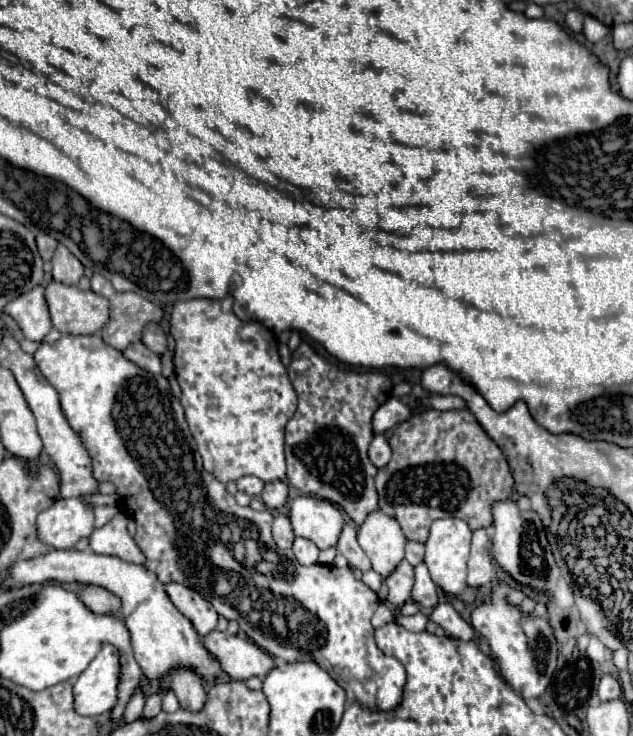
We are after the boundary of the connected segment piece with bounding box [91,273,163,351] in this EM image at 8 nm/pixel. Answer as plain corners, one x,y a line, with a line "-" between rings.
93,273
91,277
91,289
99,295
105,295
105,299
109,299
109,323
101,329
101,339
105,343
109,343
111,347
125,351
131,343
141,341
141,333
143,327
147,323
159,323
163,319
163,309
155,303
151,303
149,299
137,295
137,293
119,293
113,289
113,285
99,273

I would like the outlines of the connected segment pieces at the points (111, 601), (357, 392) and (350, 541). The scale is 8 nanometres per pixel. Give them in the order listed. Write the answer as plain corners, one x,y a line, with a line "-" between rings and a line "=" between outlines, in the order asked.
87,585
83,589
81,601
85,603
85,607
89,607
89,611
99,613
99,615
113,615
113,613
117,613
121,609
119,597
115,597
107,589
95,587
95,585
=
301,343
293,353
289,365
289,379
299,397
299,407
285,427
285,457
287,479
305,495
317,495
339,505
357,525
361,525
369,513
377,509
377,491
373,479
377,469
367,457
367,447
373,439
371,417
375,409
391,395
391,379
379,371
355,371
339,365
331,365
325,357
315,353
307,343
=
345,525
343,527
343,533
339,537
339,543
337,543
337,551
359,571
369,571
371,569
371,561
369,557
363,553
363,549
359,547
357,543
357,535
355,535
355,529
351,525

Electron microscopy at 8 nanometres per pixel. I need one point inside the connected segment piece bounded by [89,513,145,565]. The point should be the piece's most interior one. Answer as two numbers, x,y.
112,539

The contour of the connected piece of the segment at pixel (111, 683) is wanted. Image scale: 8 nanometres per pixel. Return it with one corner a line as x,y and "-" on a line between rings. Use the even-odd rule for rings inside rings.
103,645
91,665
73,683
73,707
79,715
97,717
111,711
117,701
119,655
113,645

